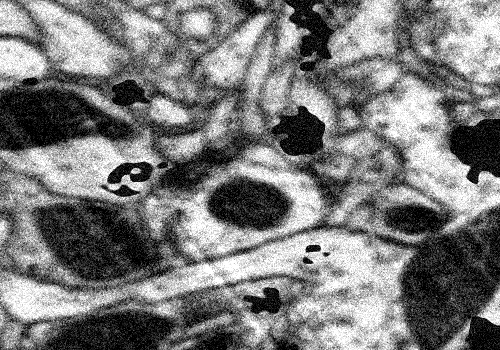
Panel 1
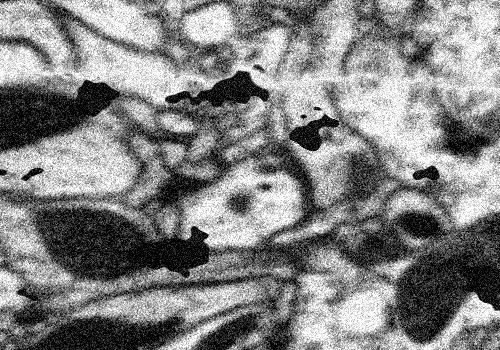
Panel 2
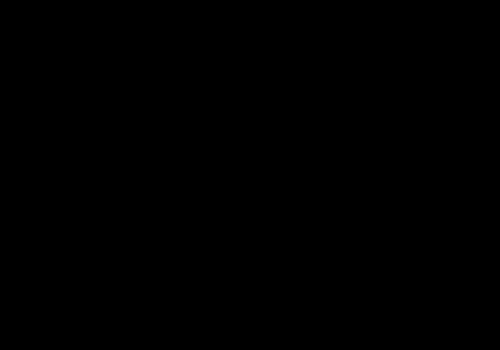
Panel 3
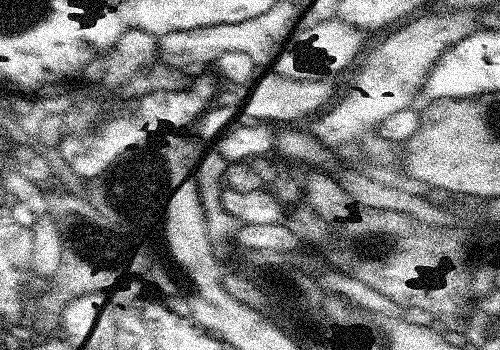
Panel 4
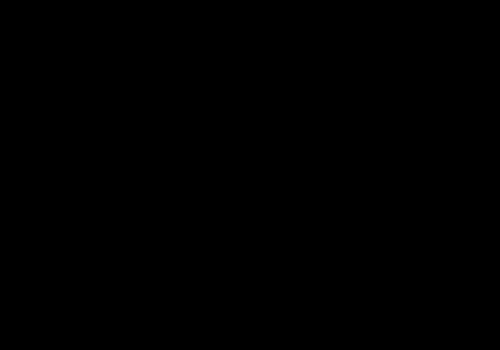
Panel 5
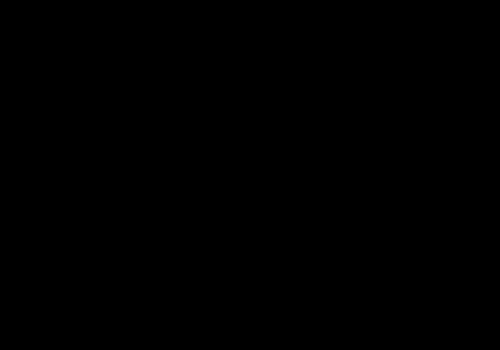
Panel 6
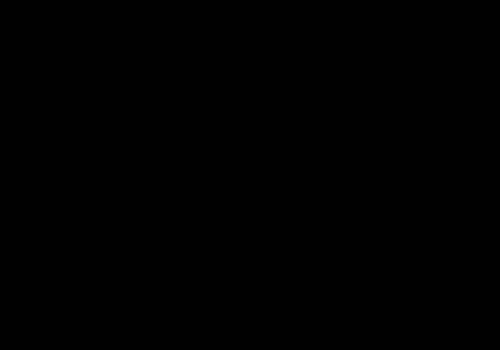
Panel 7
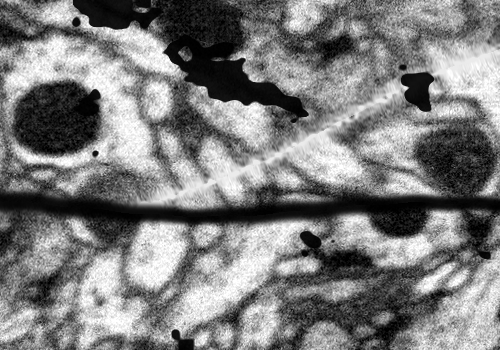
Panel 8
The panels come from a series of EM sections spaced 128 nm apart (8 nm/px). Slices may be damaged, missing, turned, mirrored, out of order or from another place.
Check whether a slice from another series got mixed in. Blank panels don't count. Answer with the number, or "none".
none

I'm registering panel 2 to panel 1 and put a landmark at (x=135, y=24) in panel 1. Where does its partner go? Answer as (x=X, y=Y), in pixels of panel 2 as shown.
(x=144, y=25)

